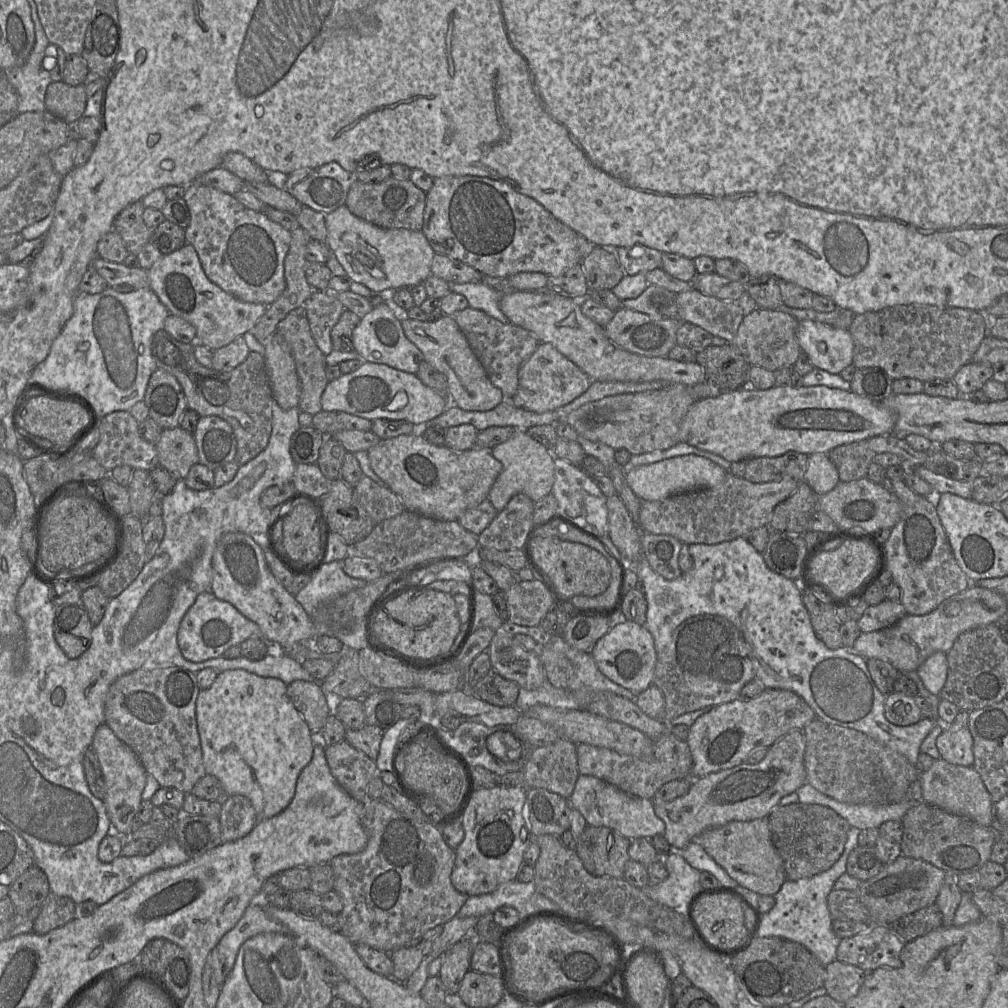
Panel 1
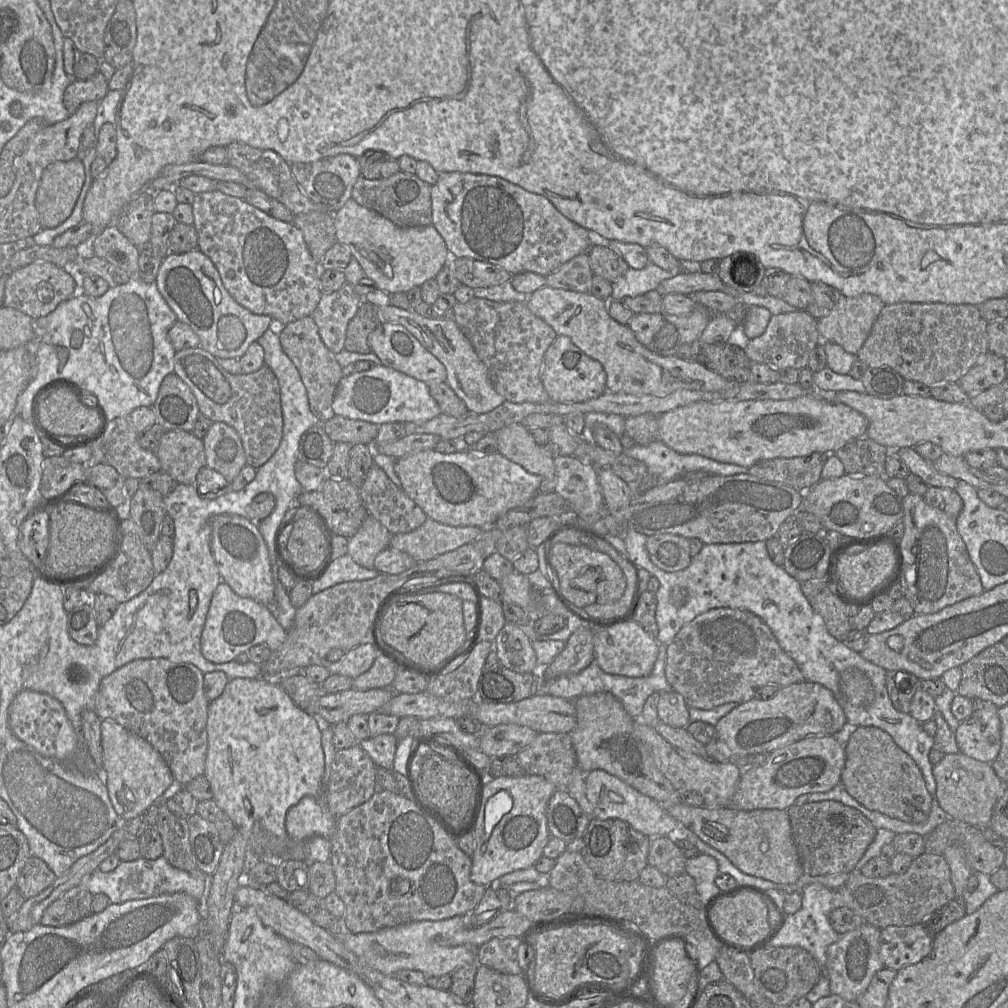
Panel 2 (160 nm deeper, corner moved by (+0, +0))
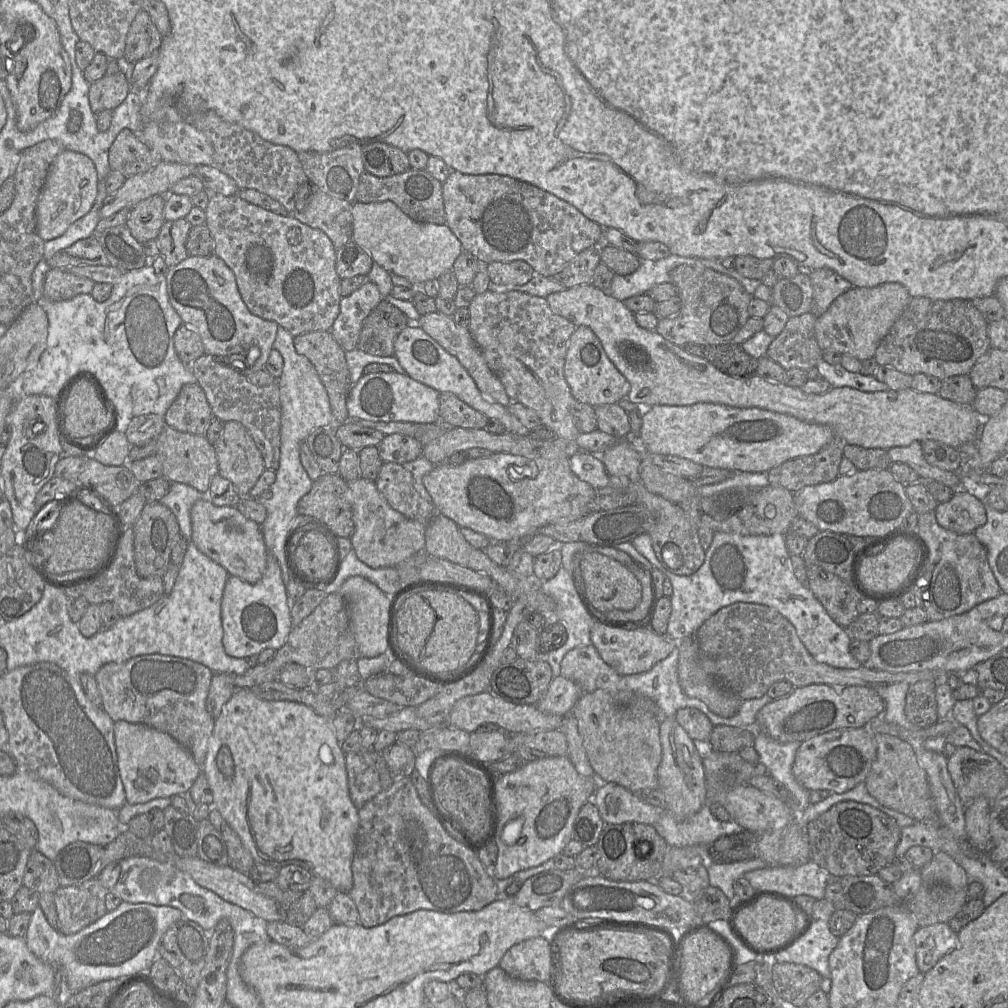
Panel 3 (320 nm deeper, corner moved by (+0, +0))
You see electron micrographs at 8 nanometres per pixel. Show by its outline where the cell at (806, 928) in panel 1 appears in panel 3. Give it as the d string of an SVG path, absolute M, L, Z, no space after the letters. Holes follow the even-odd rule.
M813 918L806 934L792 947L778 953L776 962L802 964L814 969L823 977L820 990L828 994L831 990L829 955L837 946L839 938L831 933L828 922Z

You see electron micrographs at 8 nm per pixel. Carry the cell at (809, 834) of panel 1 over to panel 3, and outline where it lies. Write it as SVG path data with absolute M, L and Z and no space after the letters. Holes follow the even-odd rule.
M843 801L809 822L807 835L811 849L811 861L837 877L877 875L878 871L890 865L901 838L901 827L896 820L882 811L856 801Z

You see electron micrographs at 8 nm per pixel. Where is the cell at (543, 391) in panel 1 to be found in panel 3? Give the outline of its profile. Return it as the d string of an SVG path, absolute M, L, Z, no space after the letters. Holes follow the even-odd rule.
M578 326L569 339L564 377L575 401L592 407L618 403L630 391L629 382L608 358L599 338L586 326Z

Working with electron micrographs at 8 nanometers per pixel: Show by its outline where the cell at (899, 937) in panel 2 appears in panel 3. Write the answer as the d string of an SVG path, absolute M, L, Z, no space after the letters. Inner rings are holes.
M947 923L919 927L913 936L916 963L921 973L926 973L958 944L957 933Z

